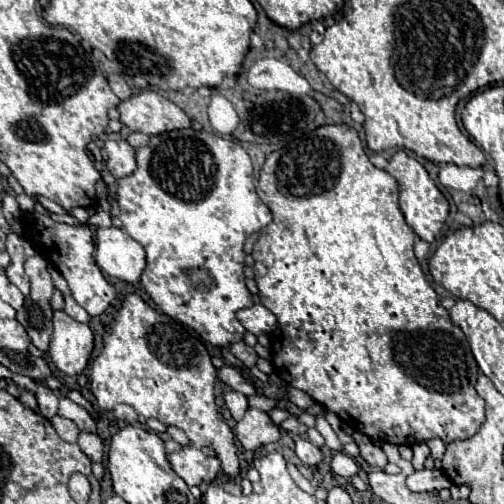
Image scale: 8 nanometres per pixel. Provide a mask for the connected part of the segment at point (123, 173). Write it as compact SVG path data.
M106 141L104 145L108 153L106 167L114 175L114 179L128 177L136 171L136 159L134 159L134 149L126 141Z

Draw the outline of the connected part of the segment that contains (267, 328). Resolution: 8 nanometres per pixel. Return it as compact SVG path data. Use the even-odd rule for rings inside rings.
M252 305L246 309L240 309L236 313L238 321L244 325L246 331L254 333L254 335L262 335L262 333L270 333L276 329L276 317L272 311L268 311L264 305Z

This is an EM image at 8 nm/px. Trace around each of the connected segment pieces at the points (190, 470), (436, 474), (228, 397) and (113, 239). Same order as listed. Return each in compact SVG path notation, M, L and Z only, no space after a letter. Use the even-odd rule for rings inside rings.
M194 445L184 447L178 453L168 453L168 463L176 475L180 475L188 485L202 485L202 481L214 481L220 461L216 457L206 457Z
M422 469L422 471L414 471L412 475L408 475L406 479L410 491L422 493L422 491L440 491L444 487L450 487L450 479L440 471L440 469Z
M228 391L228 393L224 395L224 401L226 401L226 405L228 405L228 409L230 409L232 417L234 417L234 421L240 421L240 419L244 417L246 409L248 409L246 395L242 395L242 393L238 393L238 391Z
M118 227L96 229L96 263L111 278L134 283L146 267L144 247Z

